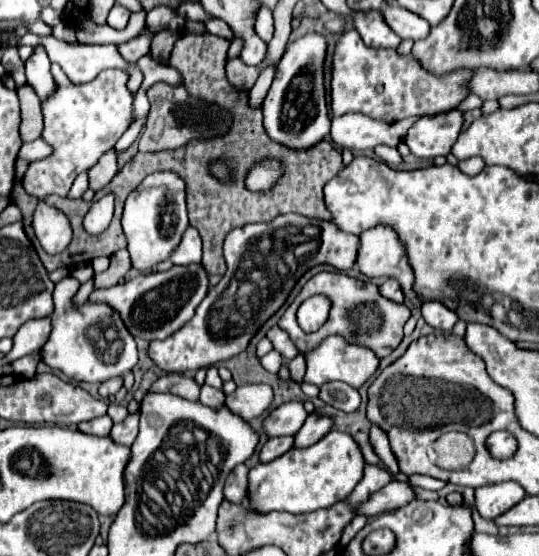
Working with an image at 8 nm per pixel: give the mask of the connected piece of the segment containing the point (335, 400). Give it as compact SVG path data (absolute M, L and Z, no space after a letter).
M328 382L320 386L320 400L326 404L342 410L342 412L354 412L360 406L360 394L356 388L350 388L342 382Z

